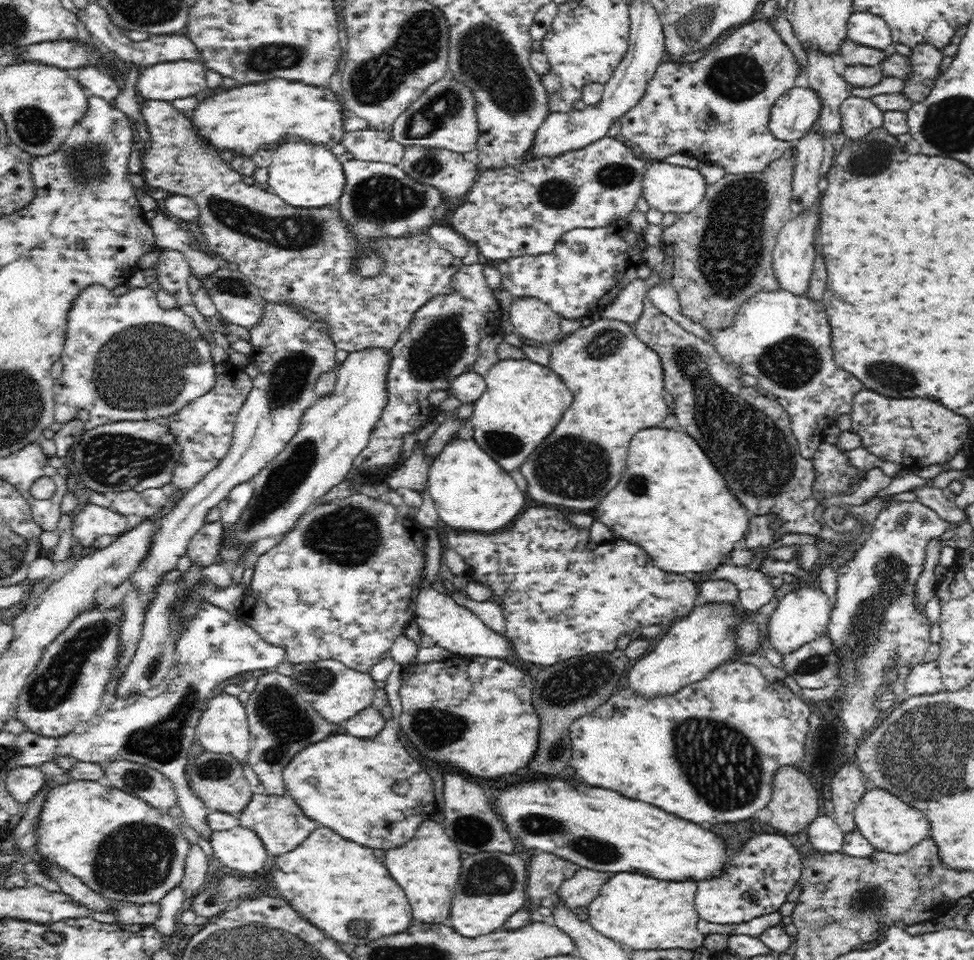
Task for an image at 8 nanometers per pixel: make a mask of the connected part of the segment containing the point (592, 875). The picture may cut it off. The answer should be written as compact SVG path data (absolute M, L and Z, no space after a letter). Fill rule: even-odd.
M579 868L574 876L562 882L556 895L561 898L570 910L586 908L603 887L612 874L596 872L586 868Z

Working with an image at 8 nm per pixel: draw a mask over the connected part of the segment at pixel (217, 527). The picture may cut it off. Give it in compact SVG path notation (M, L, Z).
M220 520L204 523L189 542L187 555L191 562L204 567L218 562L223 531L224 525Z

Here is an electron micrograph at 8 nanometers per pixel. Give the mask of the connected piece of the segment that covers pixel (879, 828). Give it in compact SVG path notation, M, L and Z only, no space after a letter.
M874 788L864 793L854 810L854 822L856 830L870 841L876 851L900 854L908 852L909 848L929 838L930 821L924 813L881 788Z

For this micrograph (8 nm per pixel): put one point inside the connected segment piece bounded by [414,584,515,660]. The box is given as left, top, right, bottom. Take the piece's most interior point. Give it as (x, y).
(455, 628)

